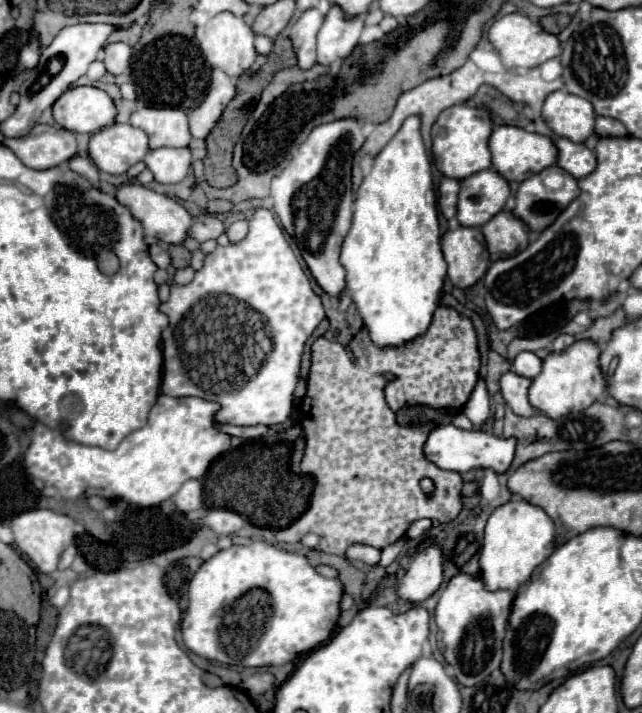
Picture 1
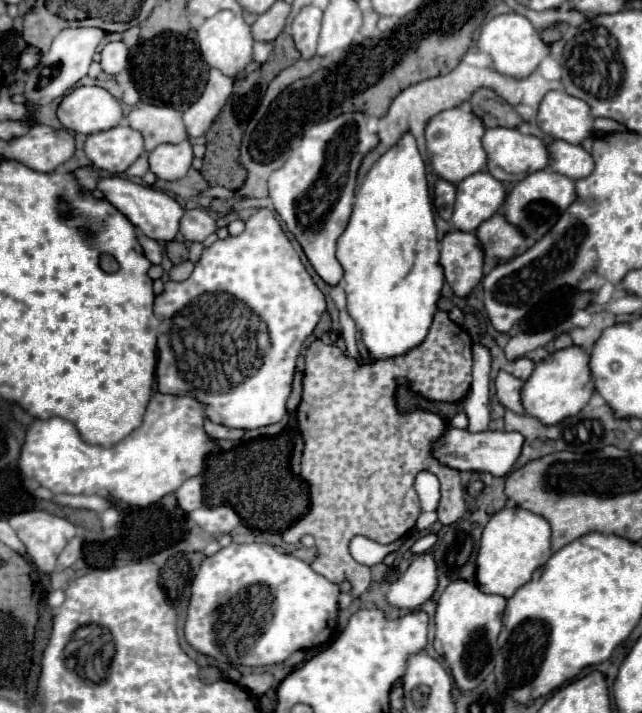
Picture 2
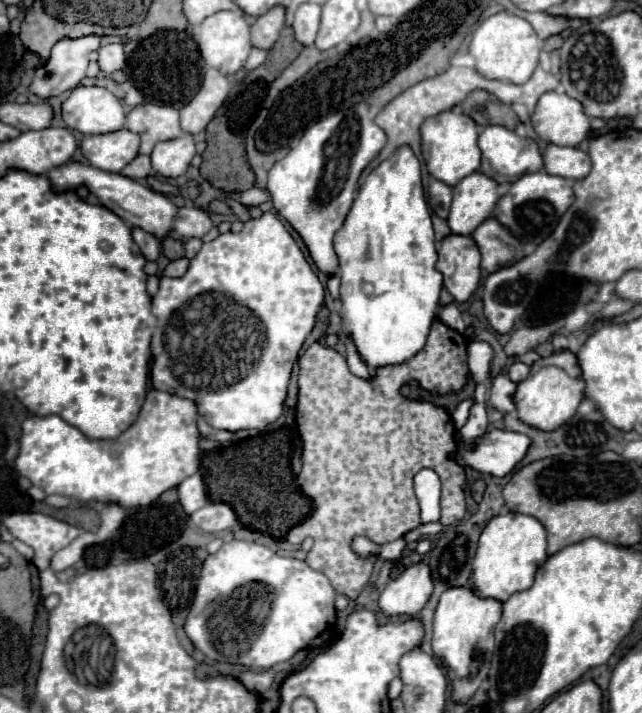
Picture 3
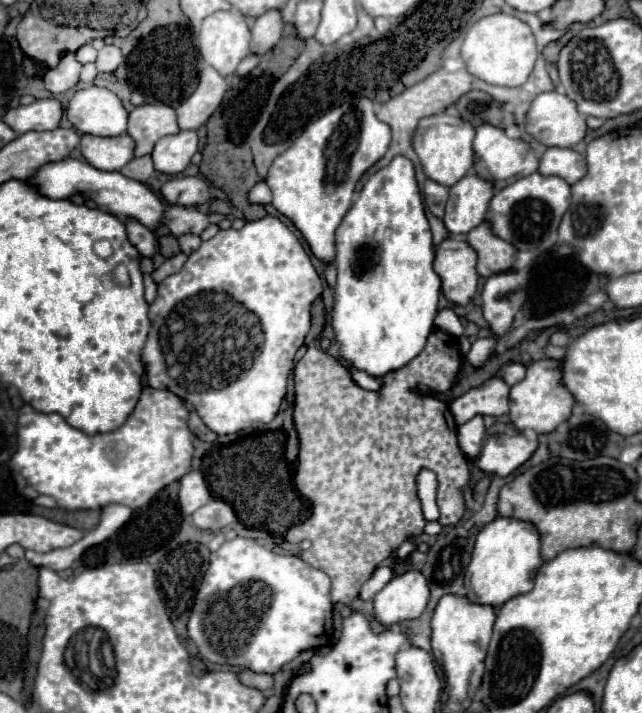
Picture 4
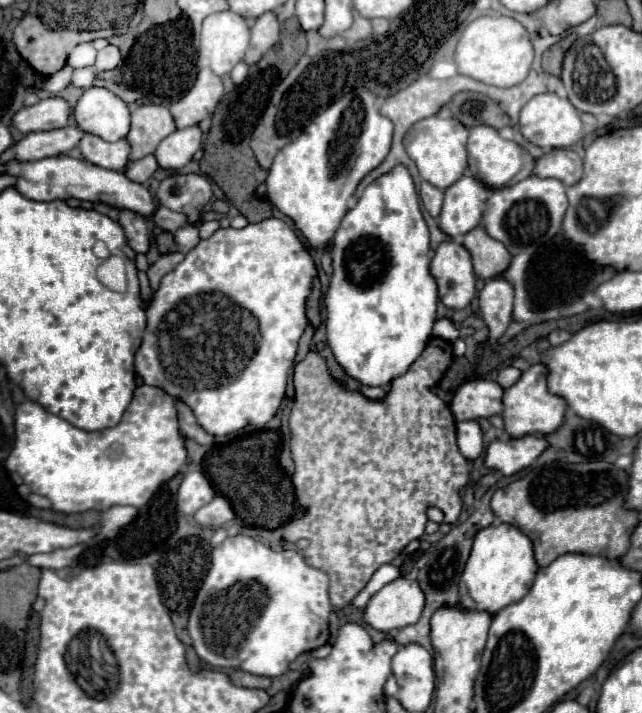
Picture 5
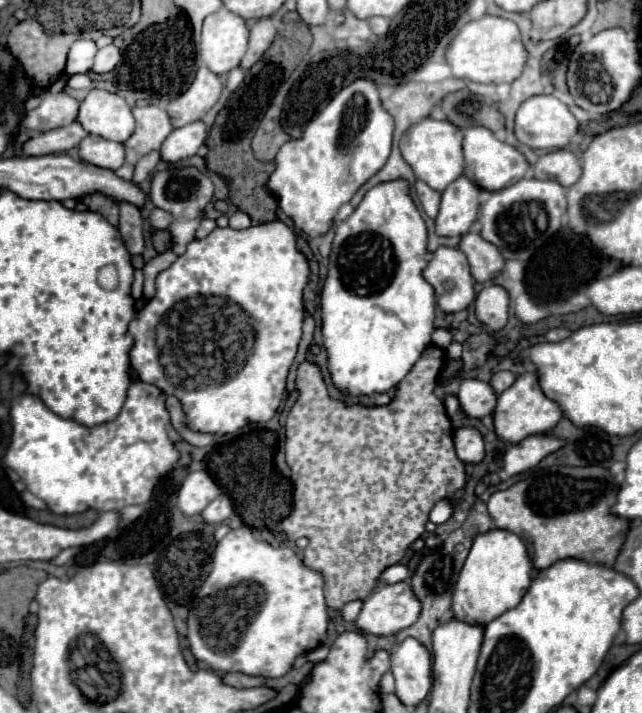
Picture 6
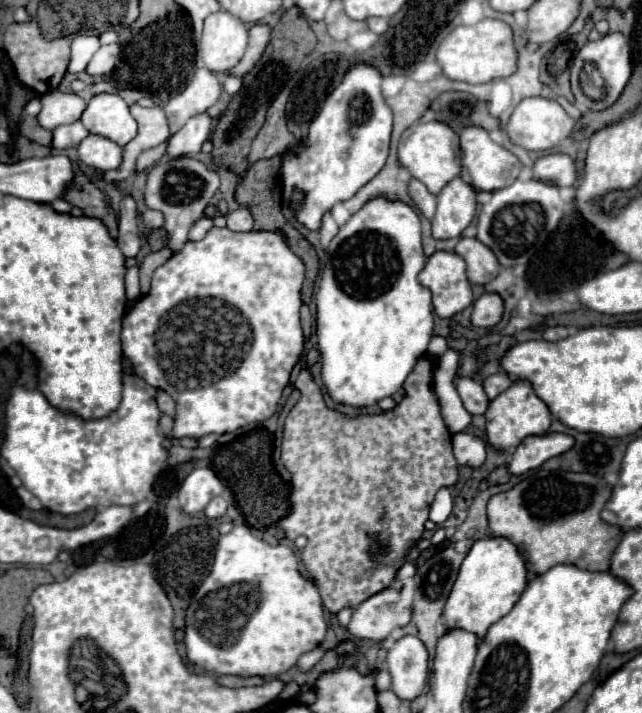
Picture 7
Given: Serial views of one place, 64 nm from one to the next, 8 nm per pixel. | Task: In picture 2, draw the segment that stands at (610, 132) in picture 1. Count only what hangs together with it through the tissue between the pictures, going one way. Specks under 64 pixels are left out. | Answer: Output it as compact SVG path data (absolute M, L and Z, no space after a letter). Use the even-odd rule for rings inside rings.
M596 118L594 120L594 130L596 132L602 132L602 134L608 134L608 132L622 132L626 130L620 122L616 120L608 120L608 118Z

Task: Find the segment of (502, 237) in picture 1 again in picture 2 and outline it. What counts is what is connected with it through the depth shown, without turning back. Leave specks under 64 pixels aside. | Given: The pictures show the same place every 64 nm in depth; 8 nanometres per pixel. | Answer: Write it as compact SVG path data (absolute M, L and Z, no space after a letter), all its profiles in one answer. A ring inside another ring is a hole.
M494 214L490 220L478 226L476 230L478 240L484 246L484 262L492 268L494 264L506 262L522 252L526 252L526 238L522 236L520 228L514 228L502 214Z

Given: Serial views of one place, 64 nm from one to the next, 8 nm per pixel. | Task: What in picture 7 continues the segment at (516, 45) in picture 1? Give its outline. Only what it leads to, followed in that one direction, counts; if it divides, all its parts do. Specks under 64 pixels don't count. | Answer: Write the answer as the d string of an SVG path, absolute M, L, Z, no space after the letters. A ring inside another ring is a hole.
M494 18L452 30L438 46L436 58L450 80L462 80L468 84L484 84L496 78L508 78L518 70L518 50L514 46L512 28L506 22Z

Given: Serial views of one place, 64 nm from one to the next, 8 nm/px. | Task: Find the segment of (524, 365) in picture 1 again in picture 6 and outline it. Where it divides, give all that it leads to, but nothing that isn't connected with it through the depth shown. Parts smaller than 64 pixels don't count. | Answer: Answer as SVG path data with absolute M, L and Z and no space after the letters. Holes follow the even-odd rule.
M506 370L506 372L496 372L496 374L492 376L490 384L492 384L492 388L500 394L500 392L504 392L506 388L510 388L510 386L514 384L514 380L516 380L516 374Z

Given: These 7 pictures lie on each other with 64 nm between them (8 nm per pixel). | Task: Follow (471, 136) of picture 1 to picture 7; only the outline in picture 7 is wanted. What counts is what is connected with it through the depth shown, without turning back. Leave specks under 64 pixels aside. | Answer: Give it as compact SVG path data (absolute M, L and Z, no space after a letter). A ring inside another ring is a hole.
M438 120L414 124L400 138L398 160L410 172L412 178L422 180L422 184L426 184L426 188L430 188L430 192L438 194L450 180L460 176L462 158L460 158L458 134L448 124L442 124Z

